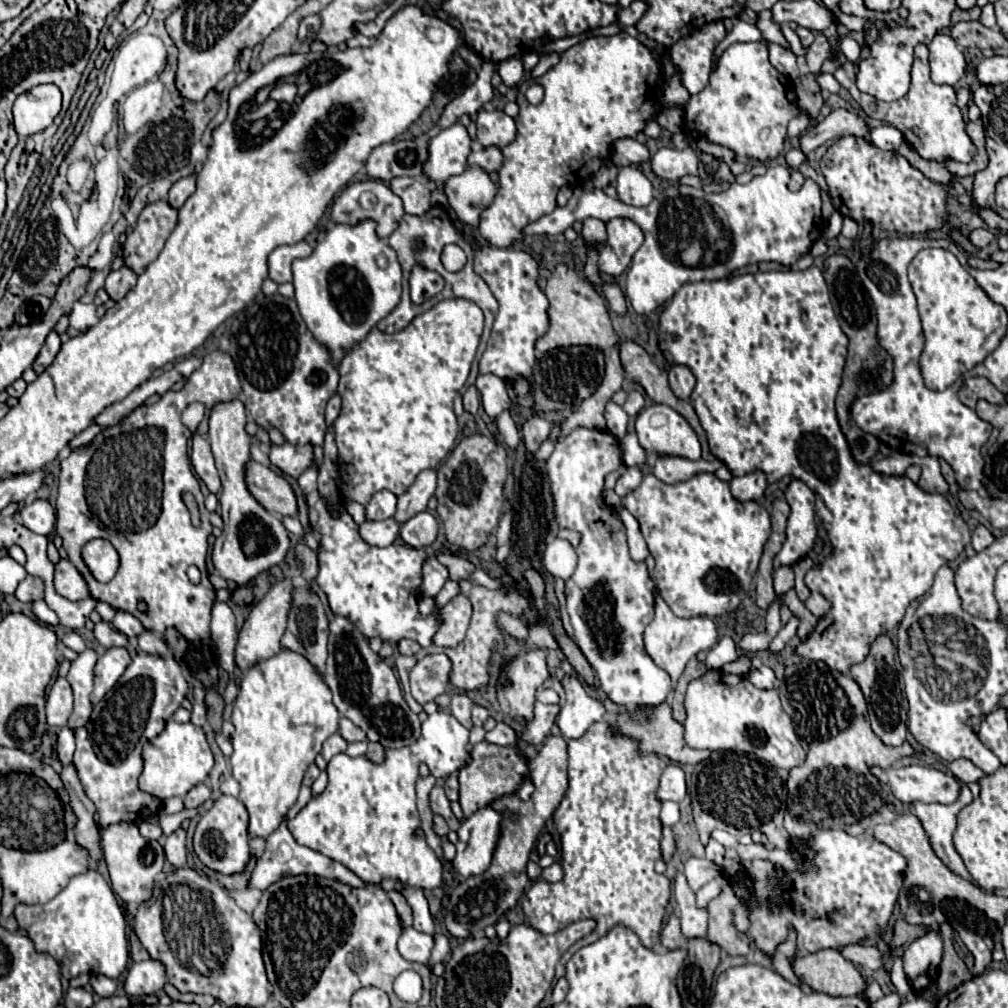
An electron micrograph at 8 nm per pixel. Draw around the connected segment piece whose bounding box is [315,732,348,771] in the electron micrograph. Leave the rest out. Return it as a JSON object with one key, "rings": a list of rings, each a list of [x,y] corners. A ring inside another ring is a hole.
{"rings":[[[336,732],[336,734],[332,734],[324,744],[322,744],[322,750],[317,755],[315,759],[315,764],[318,768],[322,770],[326,770],[326,766],[328,765],[328,760],[332,758],[332,756],[336,756],[336,754],[340,754],[340,752],[344,752],[346,750],[346,746],[348,746],[348,742]]]}

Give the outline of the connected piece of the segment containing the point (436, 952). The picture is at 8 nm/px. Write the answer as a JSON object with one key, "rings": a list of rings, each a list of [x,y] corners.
{"rings":[[[434,934],[434,950],[432,950],[432,958],[430,958],[430,962],[428,962],[428,966],[432,968],[436,962],[442,962],[446,956],[448,956],[448,952],[450,952],[450,942],[448,942],[448,938],[444,936],[444,934]]]}

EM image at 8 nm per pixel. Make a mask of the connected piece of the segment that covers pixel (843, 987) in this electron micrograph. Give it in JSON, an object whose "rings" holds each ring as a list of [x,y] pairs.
{"rings":[[[820,950],[792,960],[794,974],[812,990],[830,996],[856,996],[866,988],[864,978],[838,950]]]}

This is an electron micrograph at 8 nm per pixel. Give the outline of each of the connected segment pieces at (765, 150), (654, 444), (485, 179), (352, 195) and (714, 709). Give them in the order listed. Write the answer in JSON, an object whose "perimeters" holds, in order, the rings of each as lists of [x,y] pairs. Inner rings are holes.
{"perimeters":[[[[746,42],[746,44],[732,44],[728,46],[722,56],[716,62],[716,68],[710,72],[708,86],[700,92],[690,96],[686,108],[686,116],[694,116],[694,122],[690,130],[696,130],[702,134],[708,142],[726,146],[734,150],[738,156],[748,156],[754,162],[766,162],[774,160],[784,150],[786,140],[786,126],[792,118],[800,114],[800,108],[796,106],[796,94],[794,84],[788,76],[780,74],[768,60],[768,48],[762,42]]],[[[652,404],[636,418],[636,434],[650,454],[670,454],[688,460],[700,458],[700,442],[692,426],[670,406]]],[[[468,166],[462,174],[446,180],[444,194],[464,224],[478,226],[480,214],[494,202],[496,184],[484,168]]],[[[362,180],[362,182],[354,182],[350,184],[332,204],[332,220],[338,224],[350,224],[356,226],[362,220],[374,220],[376,222],[376,234],[386,240],[394,230],[396,224],[402,220],[404,216],[404,208],[400,204],[400,198],[382,182],[382,180]]],[[[706,670],[688,684],[684,706],[688,712],[684,740],[690,748],[752,752],[760,760],[784,770],[804,764],[806,752],[800,746],[790,716],[782,710],[776,690],[760,690],[744,676]]]]}

